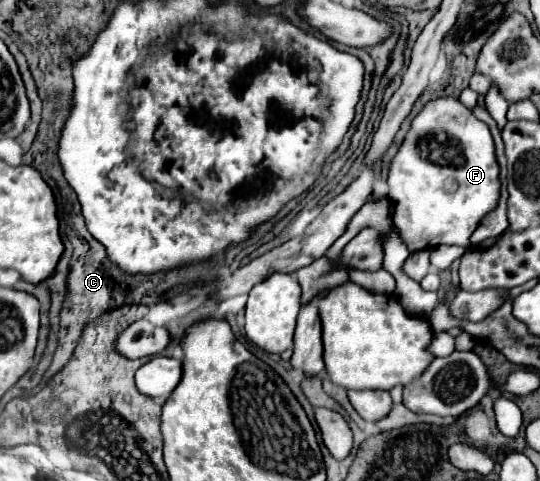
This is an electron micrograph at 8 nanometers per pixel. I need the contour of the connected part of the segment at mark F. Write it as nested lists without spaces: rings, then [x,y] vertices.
[[[437,97],[437,99],[427,101],[427,103],[423,105],[423,109],[415,115],[415,119],[411,121],[411,129],[407,131],[407,135],[405,135],[405,139],[403,139],[403,143],[401,143],[401,147],[399,147],[399,151],[397,151],[397,155],[395,155],[393,161],[389,163],[387,187],[389,187],[387,197],[389,197],[391,203],[393,203],[393,227],[399,231],[401,239],[405,241],[405,245],[407,245],[407,249],[409,249],[411,253],[413,253],[413,251],[421,251],[421,249],[431,249],[431,247],[441,245],[441,243],[445,243],[445,245],[465,245],[465,247],[469,247],[469,237],[471,237],[471,233],[475,231],[475,225],[479,225],[481,217],[483,217],[487,211],[495,209],[497,197],[499,197],[499,165],[497,165],[497,161],[495,161],[495,147],[493,147],[493,137],[491,137],[491,133],[489,133],[489,127],[487,127],[483,121],[479,121],[457,97]]]

